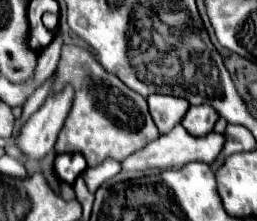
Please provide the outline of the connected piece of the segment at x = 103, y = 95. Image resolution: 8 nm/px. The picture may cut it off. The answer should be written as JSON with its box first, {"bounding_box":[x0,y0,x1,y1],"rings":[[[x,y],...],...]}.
{"bounding_box":[50,44,158,168],"rings":[[[62,44],[62,54],[54,72],[50,96],[54,92],[60,94],[62,88],[66,88],[68,84],[74,90],[74,100],[70,114],[58,134],[54,146],[56,154],[80,152],[86,158],[88,168],[96,168],[108,158],[120,162],[130,156],[130,152],[136,152],[138,148],[144,148],[150,140],[158,138],[158,128],[154,126],[152,116],[148,114],[146,98],[130,90],[122,80],[118,80],[118,76],[104,70],[96,56],[86,48]]]}

